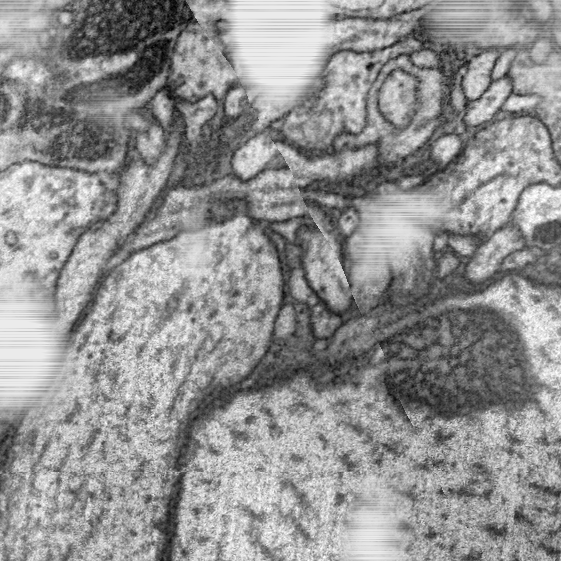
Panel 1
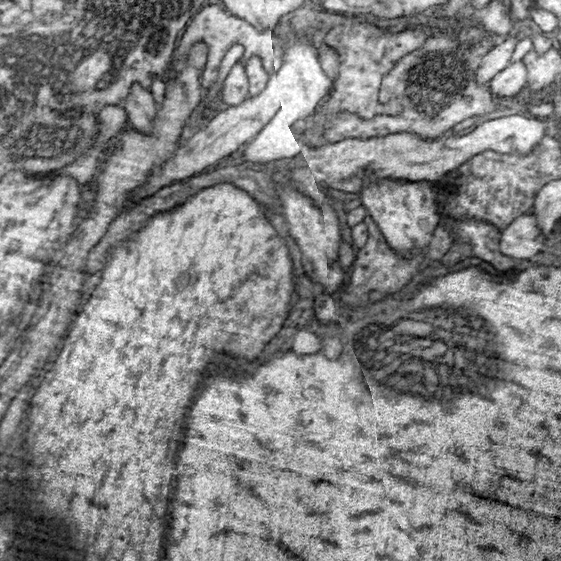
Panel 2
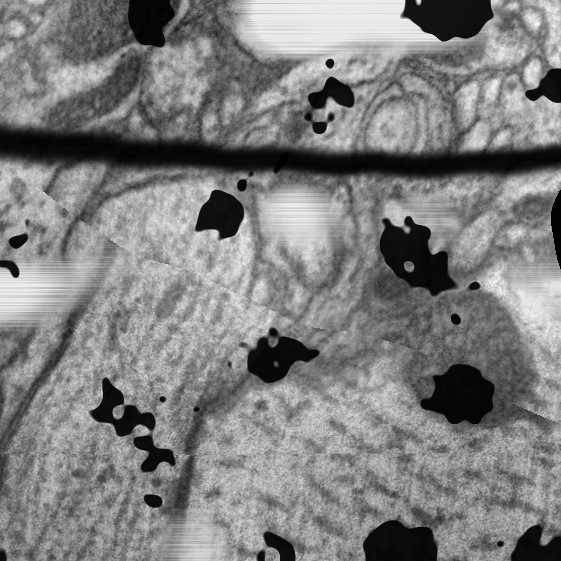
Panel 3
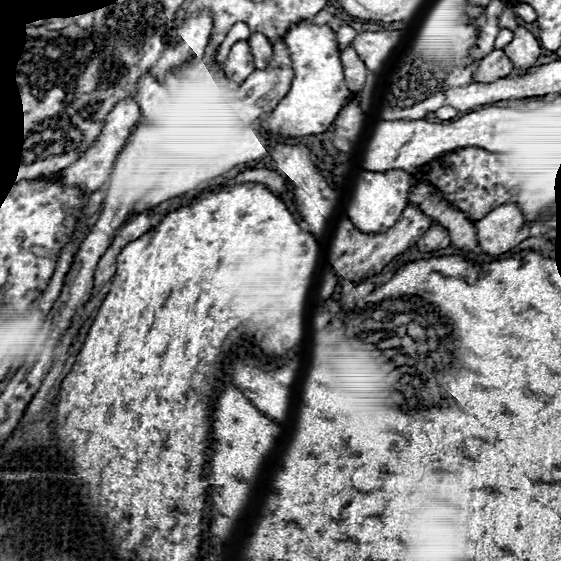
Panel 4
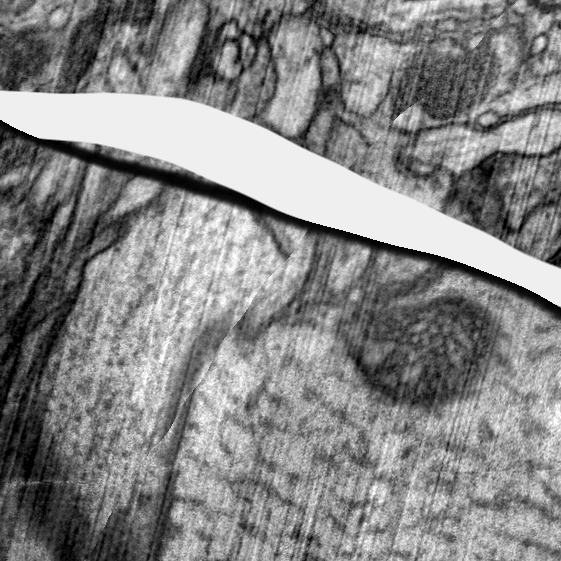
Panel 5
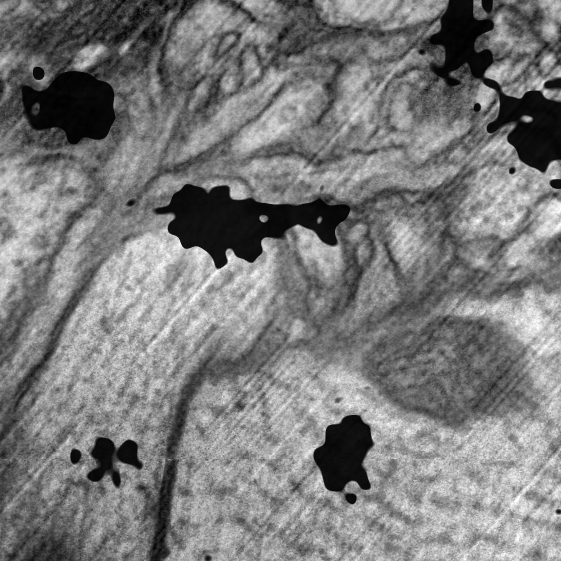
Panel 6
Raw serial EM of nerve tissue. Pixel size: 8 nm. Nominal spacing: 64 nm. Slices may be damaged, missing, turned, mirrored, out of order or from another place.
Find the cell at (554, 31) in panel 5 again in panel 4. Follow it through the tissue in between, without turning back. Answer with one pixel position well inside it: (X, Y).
(524, 50)

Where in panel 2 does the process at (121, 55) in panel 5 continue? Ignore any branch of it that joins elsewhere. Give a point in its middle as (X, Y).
(140, 107)

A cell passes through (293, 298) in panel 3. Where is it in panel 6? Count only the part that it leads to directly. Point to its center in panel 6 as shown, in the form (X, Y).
(321, 300)

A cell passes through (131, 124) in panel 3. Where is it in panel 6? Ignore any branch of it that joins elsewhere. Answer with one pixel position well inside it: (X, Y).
(155, 84)

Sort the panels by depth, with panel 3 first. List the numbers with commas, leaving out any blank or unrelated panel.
3, 1, 6, 2, 4, 5

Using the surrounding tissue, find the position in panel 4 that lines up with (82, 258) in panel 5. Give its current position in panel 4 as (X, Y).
(114, 247)

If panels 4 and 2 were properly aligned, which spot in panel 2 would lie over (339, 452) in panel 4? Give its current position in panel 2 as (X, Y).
(358, 464)

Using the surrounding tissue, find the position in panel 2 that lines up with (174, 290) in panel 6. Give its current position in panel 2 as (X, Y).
(178, 304)

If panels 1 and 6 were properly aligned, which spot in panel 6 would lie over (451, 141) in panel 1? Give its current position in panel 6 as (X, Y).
(458, 154)

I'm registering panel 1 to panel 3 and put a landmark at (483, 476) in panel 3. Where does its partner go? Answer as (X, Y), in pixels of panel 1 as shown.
(459, 469)

